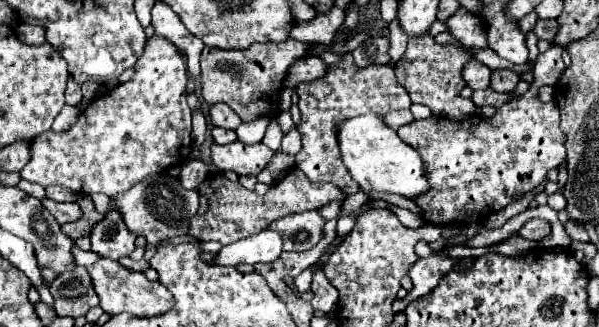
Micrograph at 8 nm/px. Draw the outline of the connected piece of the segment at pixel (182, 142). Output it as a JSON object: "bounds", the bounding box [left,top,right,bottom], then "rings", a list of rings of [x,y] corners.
{"bounds":[21,37,191,199],"rings":[[[163,37],[149,39],[145,53],[137,61],[137,71],[131,81],[117,85],[111,89],[111,93],[95,97],[79,115],[77,123],[67,131],[57,133],[49,129],[33,137],[31,159],[23,167],[21,177],[43,187],[61,185],[75,193],[103,193],[113,199],[115,195],[129,191],[141,179],[185,163],[191,155],[191,109],[185,99],[187,81],[187,65],[183,63],[181,51]]]}

